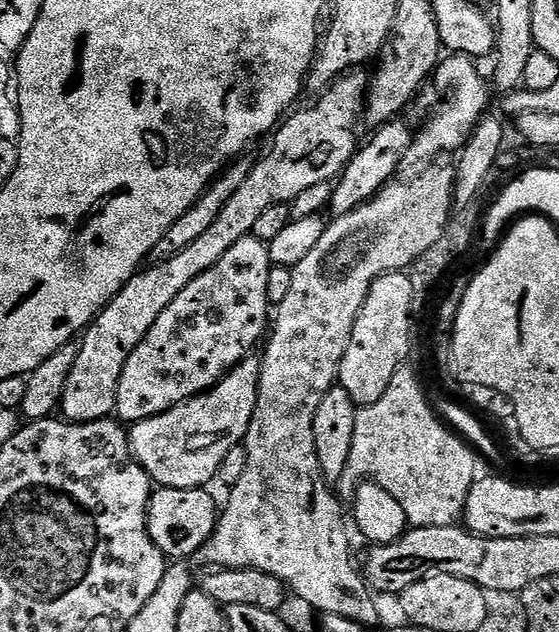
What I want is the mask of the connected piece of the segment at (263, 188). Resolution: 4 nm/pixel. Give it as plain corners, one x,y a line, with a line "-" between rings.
351,71
339,77
321,97
310,103
314,105
299,113
291,112
274,130
270,150
258,162
253,162
248,179
240,183
240,191
224,203
224,211
216,215
216,223
208,226
208,231
184,247
184,251
176,251
172,259
164,259
159,265
147,264
124,283
121,291
81,334
76,364
72,367
72,375
68,375
60,406
65,420
80,423
107,420
118,407
118,384
120,375
124,375
124,363
128,363
128,355
140,347
144,335
152,331
152,323
160,319
160,311
164,311
192,279
204,275
208,267
216,267
235,243
251,236
256,219
260,219
268,207
290,205
304,195
304,191
342,176
347,163
360,148
357,129
366,108
367,92
367,74

